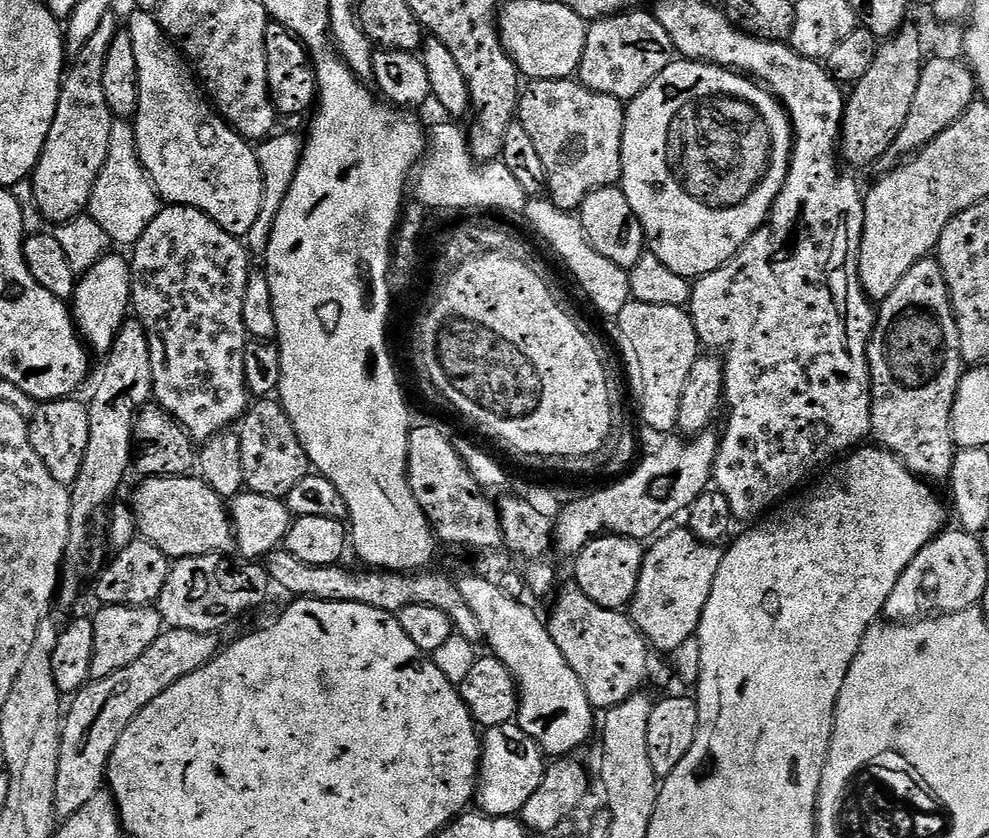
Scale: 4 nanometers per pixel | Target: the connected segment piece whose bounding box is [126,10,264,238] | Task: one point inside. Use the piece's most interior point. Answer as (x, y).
(190, 152)

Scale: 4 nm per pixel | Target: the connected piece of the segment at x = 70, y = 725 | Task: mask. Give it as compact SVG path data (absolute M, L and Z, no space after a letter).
M168 628L161 631L160 637L152 643L142 654L142 658L134 658L130 666L122 666L114 674L110 674L101 680L93 679L84 685L81 690L71 697L72 705L67 705L66 715L62 720L62 731L60 733L60 757L58 758L58 782L56 783L56 814L57 817L67 818L73 816L94 794L102 791L106 784L108 774L108 763L114 754L114 746L118 746L118 738L134 722L134 718L146 706L150 706L155 700L161 699L165 694L179 685L182 678L194 674L202 666L206 666L221 651L221 637L216 634L199 632L198 630L178 630Z

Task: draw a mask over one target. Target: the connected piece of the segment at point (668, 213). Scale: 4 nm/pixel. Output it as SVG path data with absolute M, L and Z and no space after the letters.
M687 58L673 59L670 66L666 66L666 70L662 70L662 74L658 74L658 78L654 78L639 92L635 98L627 105L624 114L624 133L622 134L622 174L620 175L619 187L624 189L626 198L632 207L632 215L639 220L644 227L644 235L646 237L647 247L654 255L661 259L661 262L670 268L676 275L685 276L687 278L699 278L710 274L714 270L718 270L730 258L734 258L734 254L742 247L749 238L764 225L768 219L768 213L772 211L772 203L775 202L777 194L782 190L782 186L788 177L788 167L792 162L792 152L768 152L768 132L764 132L764 124L760 124L760 116L756 116L756 112L752 112L752 108L748 108L748 104L744 104L744 96L764 96L769 92L767 87L761 86L755 79L749 78L747 75L741 74L730 68L723 68L718 64L705 64L702 60L690 60Z

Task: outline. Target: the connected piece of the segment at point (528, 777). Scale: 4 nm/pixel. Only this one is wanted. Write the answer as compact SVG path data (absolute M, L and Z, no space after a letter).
M513 722L487 729L482 736L482 757L478 777L479 811L485 816L515 817L520 814L534 790L542 782L545 769L545 753L540 751L540 746L534 738L530 738L520 729L519 723Z

